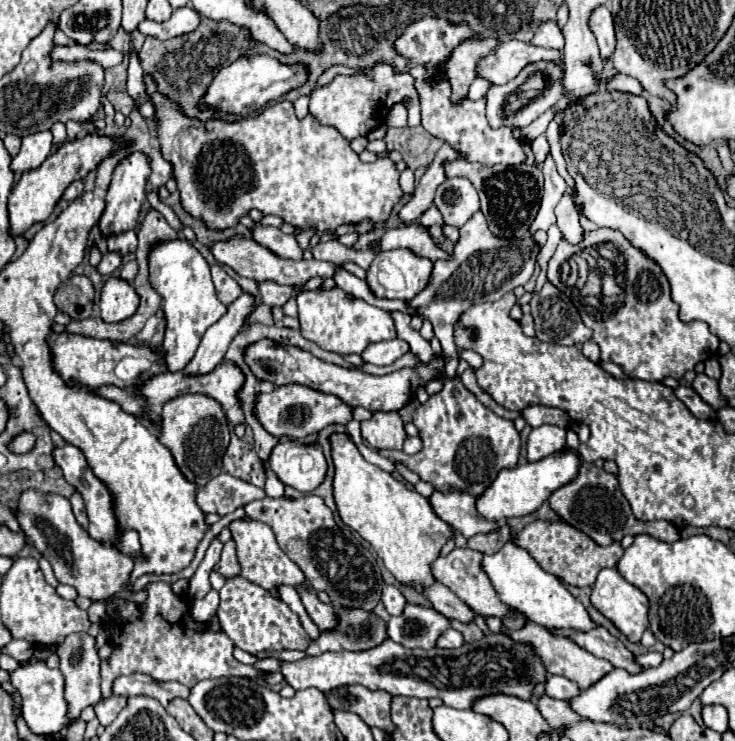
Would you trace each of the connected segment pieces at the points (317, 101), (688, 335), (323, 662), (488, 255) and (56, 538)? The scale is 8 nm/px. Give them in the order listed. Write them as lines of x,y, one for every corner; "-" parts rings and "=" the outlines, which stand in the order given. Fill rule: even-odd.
378,64
374,68
364,70
364,74
356,76
336,76
328,86
316,88
310,94
310,114
326,126
334,126
344,138
354,140
358,136
366,136
372,128
380,126
390,108
396,102
402,102
406,96
412,98
408,108
409,127
420,126
420,106
418,106
418,96
414,90
414,80
408,76
408,72
394,72
386,64
-
378,110
380,110
380,120
378,120
=
598,228
594,232
584,232
584,240
580,244
570,244
568,240
562,240
552,254
548,262
548,280
560,288
564,294
568,294
574,300
574,306
580,310
580,316
588,328
592,328
594,336
592,340
600,346
602,360
618,364
630,378
640,378
648,382
660,382
666,376
672,376
680,380
684,372
694,370
698,362
704,362
712,358
718,352
718,336
714,336
704,322
680,322
678,318
678,304
670,298
670,282
664,276
662,268
648,258
640,248
632,246
618,230
612,228
-
600,242
612,242
626,260
626,296
624,306
618,308
614,314
608,314
608,318
600,318
586,310
586,302
578,298
578,294
572,296
572,288
568,288
560,280
562,264
576,252
580,252
586,246
600,244
=
486,634
482,640
466,644
458,650
422,650
404,648
394,640
386,640
380,648
364,652
324,652
320,656
306,656
296,662
280,662
280,672
284,680
296,688
318,688
328,694
334,688
360,684
368,690
384,690
392,696
414,696
414,698
440,698
452,708
470,708
476,696
502,692
512,694
522,700
532,698
532,688
536,682
544,682
548,672
536,660
532,648
508,640
504,634
=
476,212
460,228
460,240
454,246
452,260
434,262
428,286
422,292
418,292
412,300
408,300
406,304
410,308
414,308
416,316
432,322
434,336
440,340
442,350
444,350
446,376
456,376
456,368
460,362
458,348
456,348
454,336
452,336
454,322
472,304
500,300
506,292
512,292
516,286
524,286
534,272
538,250
540,250
538,244
530,236
526,236
522,240
500,240
500,238
492,236
488,232
488,222
486,222
484,214
=
32,488
24,490
16,502
16,520
38,552
52,564
60,584
70,584
80,596
88,596
92,600
106,600
118,590
132,590
126,584
132,572
132,558
120,556
116,550
92,540
76,522
72,506
64,496
44,494

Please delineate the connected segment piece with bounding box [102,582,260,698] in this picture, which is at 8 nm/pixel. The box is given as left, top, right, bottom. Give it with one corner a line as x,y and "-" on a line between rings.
156,582
156,584
148,584
146,592
150,594
144,604
136,604
132,600
118,600
118,602
110,602
110,610
112,606
120,606
120,616
110,620
110,644
114,648
112,658
108,662
102,662
102,696
108,698
112,694
112,680
116,676
122,674
132,674
132,672
140,672
140,674
148,674
158,682
180,682
184,686
194,686
200,680
206,678
222,678
222,676
248,676
248,678
256,678
260,672
254,670
252,666
240,664
234,656
234,642
224,634
224,632
208,632
204,628
204,624
194,622
190,618
190,602
182,596
176,596
170,590
170,584
164,582

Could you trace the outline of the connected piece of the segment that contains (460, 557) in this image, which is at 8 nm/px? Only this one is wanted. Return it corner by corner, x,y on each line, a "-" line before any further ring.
454,548
448,556
436,558
430,564
430,570
440,584
448,586
462,602
466,602
478,614
482,614
482,616
502,616
504,624
508,624
510,628
522,626
522,618
508,618
508,606
498,600
496,590
492,588
492,582
488,580
488,574
482,570
482,556
484,556
482,552
476,552
476,550
470,550
470,548

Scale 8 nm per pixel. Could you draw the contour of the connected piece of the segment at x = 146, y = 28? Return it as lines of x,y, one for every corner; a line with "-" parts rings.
184,6
184,8
178,8
170,20
166,22
152,22
152,20
144,20
140,22
138,30
146,36
154,36
158,40
170,40
170,38
176,38
176,36
182,36
182,34
190,34
194,32
196,28
200,26
200,14
190,8
190,6

